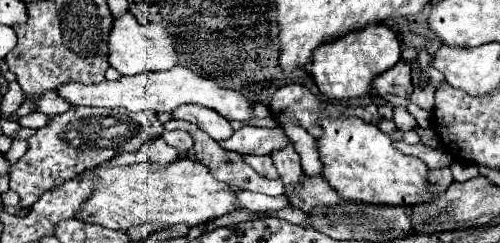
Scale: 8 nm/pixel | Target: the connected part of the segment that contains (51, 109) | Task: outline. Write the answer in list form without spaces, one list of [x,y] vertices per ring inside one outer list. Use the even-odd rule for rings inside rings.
[[[48,91],[43,94],[42,98],[36,102],[36,106],[40,112],[48,115],[62,114],[74,107],[59,97],[56,91]]]

